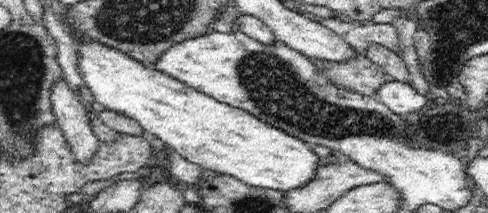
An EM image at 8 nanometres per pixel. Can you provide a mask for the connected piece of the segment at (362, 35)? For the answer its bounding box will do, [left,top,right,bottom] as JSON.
[320,17,401,56]

